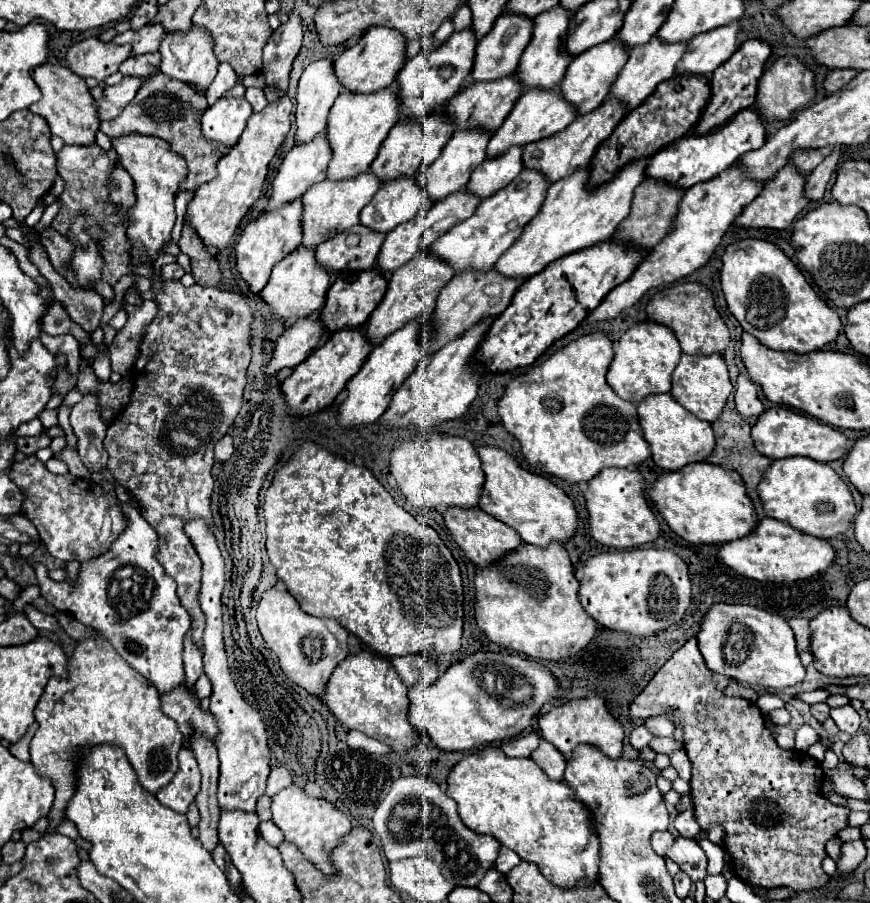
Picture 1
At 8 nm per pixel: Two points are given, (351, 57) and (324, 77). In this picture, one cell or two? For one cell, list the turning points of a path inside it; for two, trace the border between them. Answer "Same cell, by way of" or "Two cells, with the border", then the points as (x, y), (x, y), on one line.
Two cells, with the border (334, 58), (335, 62), (333, 65), (333, 71), (336, 71), (337, 79), (340, 79), (341, 85), (344, 90)

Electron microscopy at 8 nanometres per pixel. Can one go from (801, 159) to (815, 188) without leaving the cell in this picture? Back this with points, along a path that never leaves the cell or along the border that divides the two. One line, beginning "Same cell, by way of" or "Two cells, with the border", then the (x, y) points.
Two cells, with the border (808, 175), (822, 163), (822, 160), (826, 159), (826, 156), (829, 156), (834, 151), (834, 147)

